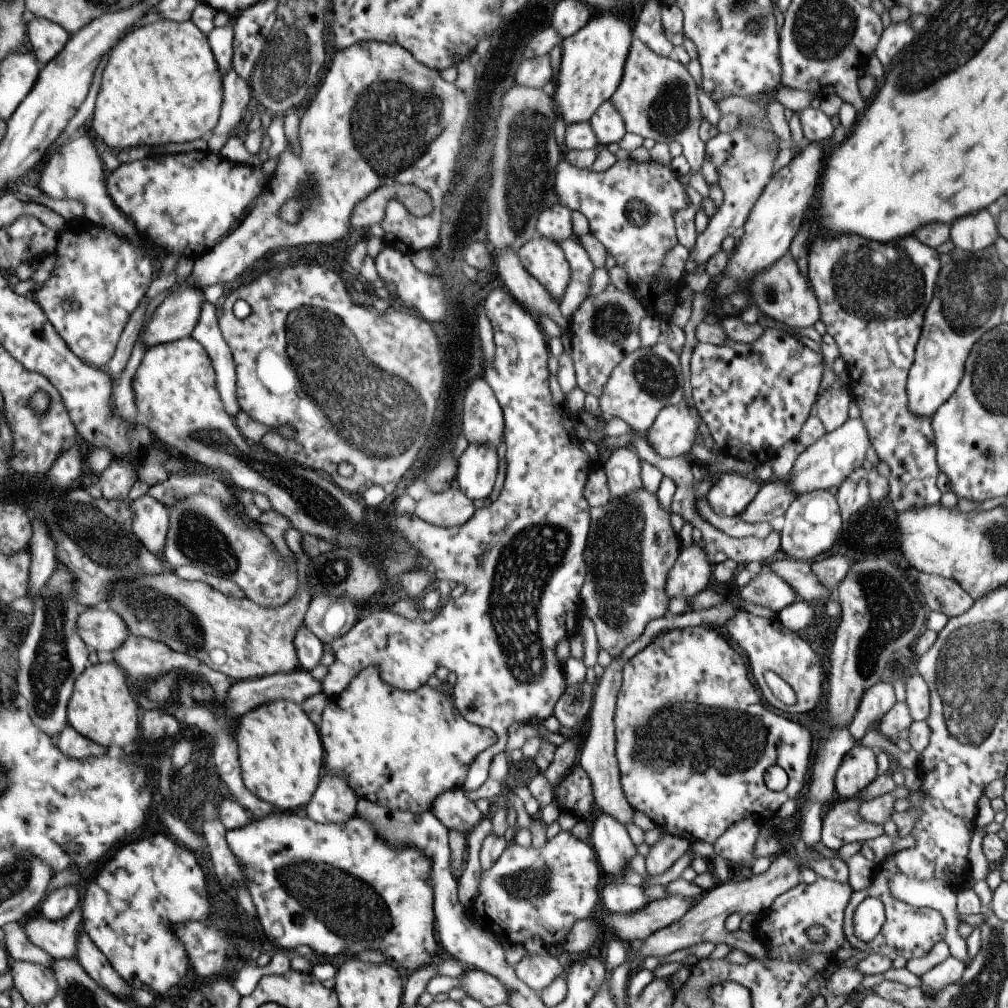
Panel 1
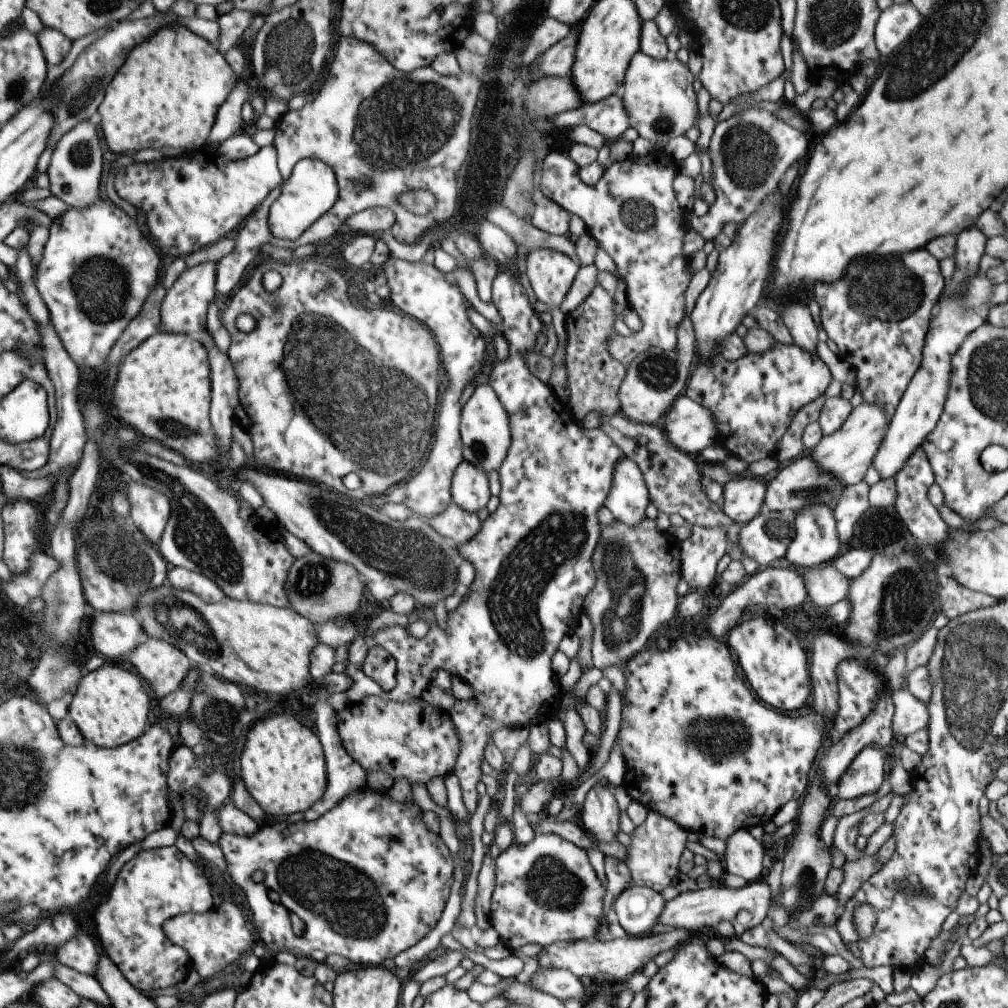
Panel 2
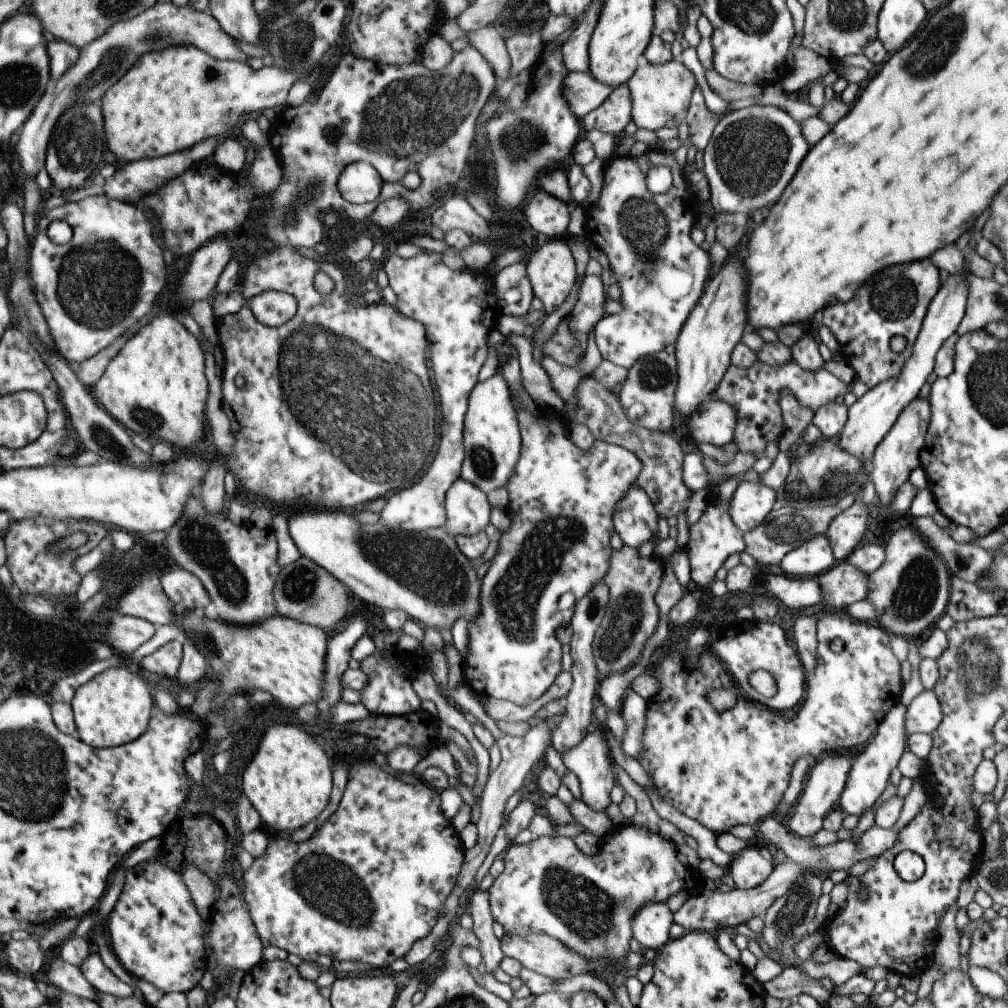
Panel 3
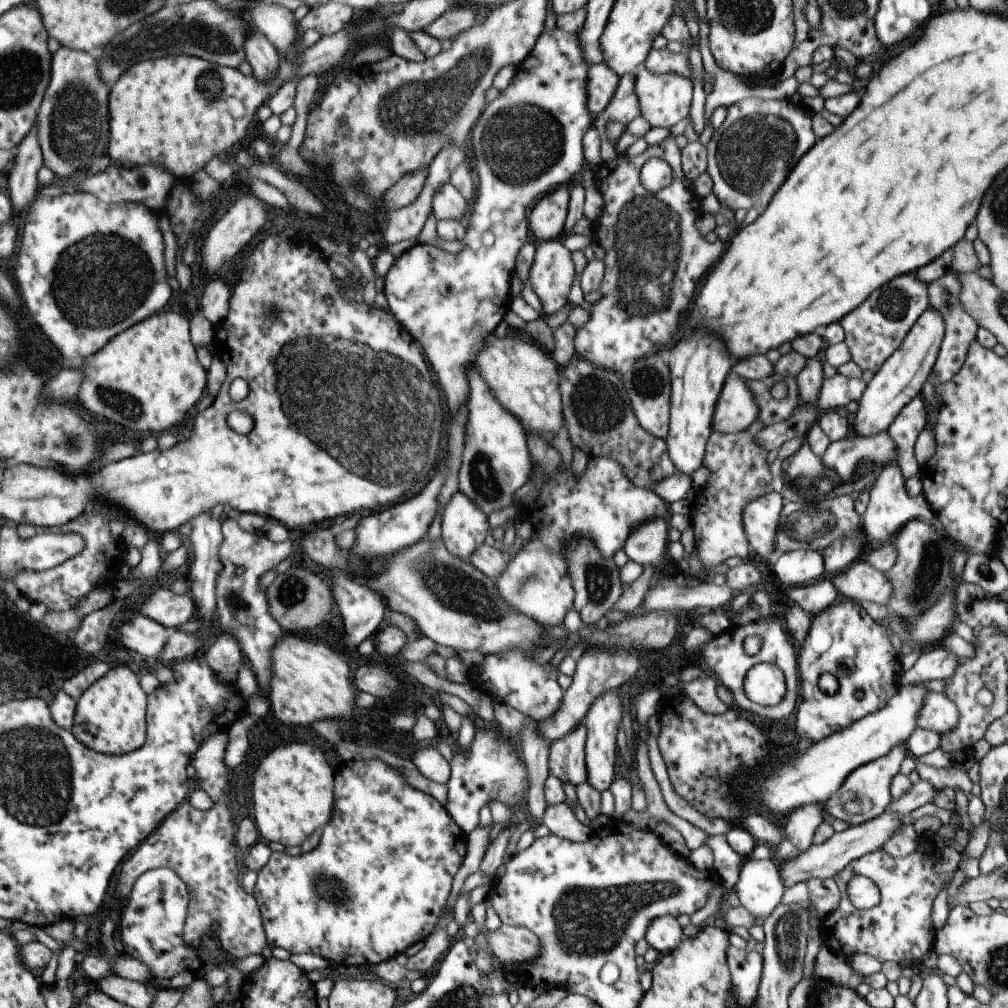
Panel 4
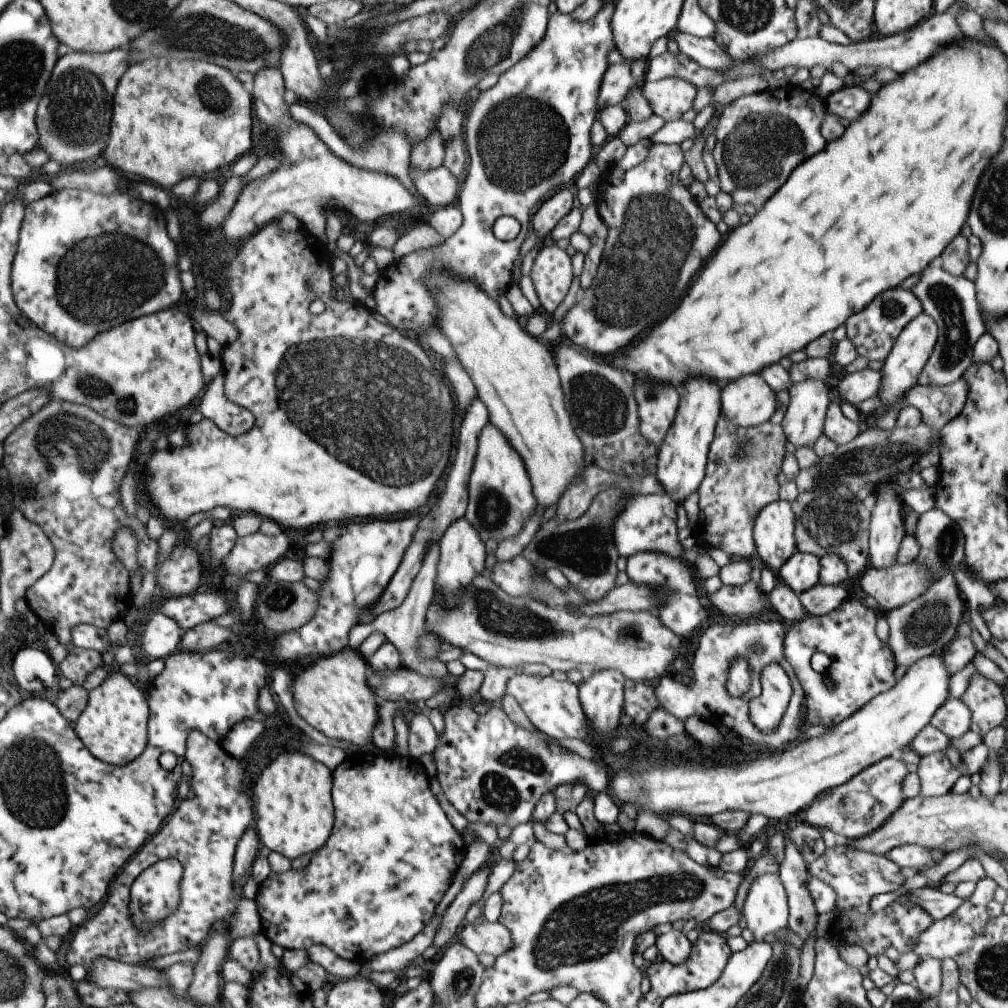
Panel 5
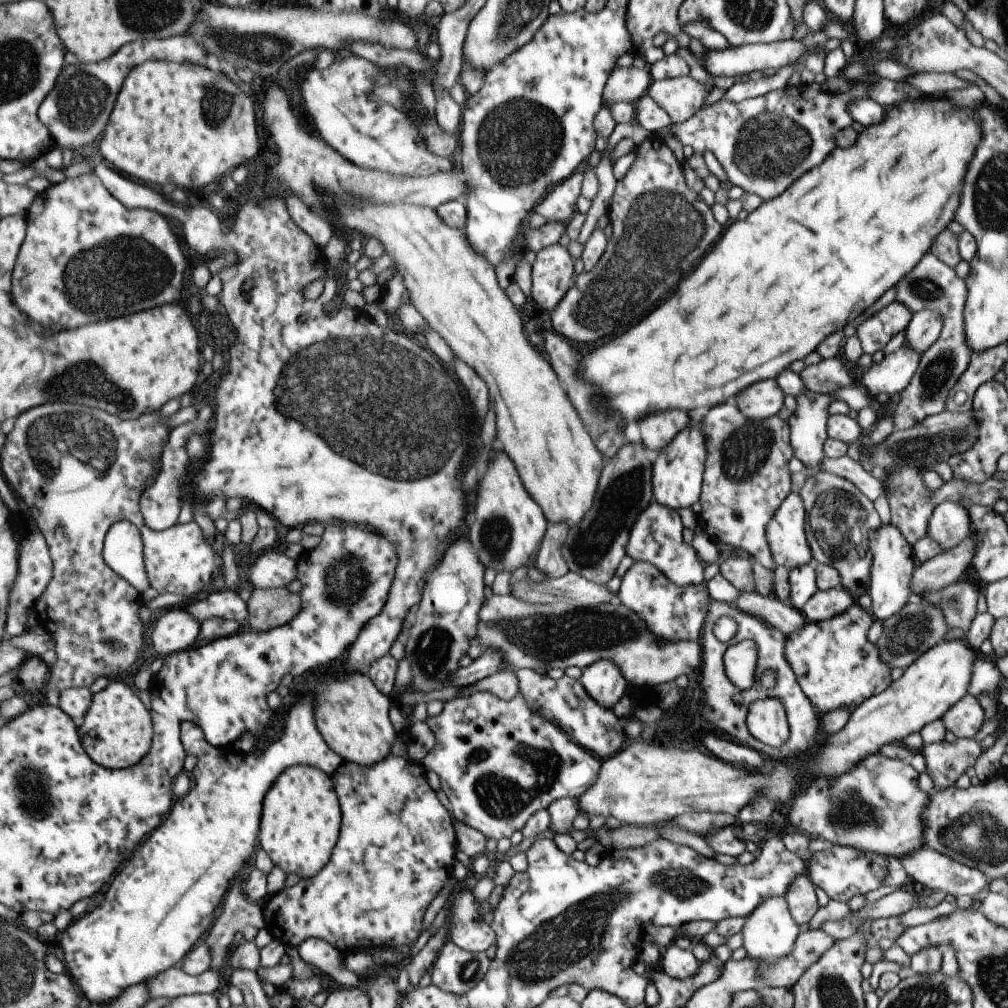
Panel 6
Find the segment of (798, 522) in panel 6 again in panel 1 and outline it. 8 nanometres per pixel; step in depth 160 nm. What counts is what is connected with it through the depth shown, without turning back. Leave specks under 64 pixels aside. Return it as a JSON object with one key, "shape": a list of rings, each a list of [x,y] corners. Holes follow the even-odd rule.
{"shape":[[[721,474],[712,479],[713,484],[705,498],[717,516],[735,517],[753,500],[761,483],[739,474]]]}

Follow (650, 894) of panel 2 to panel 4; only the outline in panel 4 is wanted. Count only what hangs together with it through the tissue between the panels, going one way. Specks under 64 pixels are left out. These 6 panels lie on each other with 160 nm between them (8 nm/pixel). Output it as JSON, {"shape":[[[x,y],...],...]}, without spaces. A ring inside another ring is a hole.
{"shape":[[[671,915],[652,918],[644,932],[645,942],[659,954],[668,953],[682,938],[681,927]]]}

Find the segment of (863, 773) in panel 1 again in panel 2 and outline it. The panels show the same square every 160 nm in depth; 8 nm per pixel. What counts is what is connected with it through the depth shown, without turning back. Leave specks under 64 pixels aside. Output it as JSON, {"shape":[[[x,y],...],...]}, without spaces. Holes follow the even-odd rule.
{"shape":[[[876,745],[862,748],[838,776],[834,798],[854,799],[875,793],[885,779],[881,766],[886,757],[884,750]]]}

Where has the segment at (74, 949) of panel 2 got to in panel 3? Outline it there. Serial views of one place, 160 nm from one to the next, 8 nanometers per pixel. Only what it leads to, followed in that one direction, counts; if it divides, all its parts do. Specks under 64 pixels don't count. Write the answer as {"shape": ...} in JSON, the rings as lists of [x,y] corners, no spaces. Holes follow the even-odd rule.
{"shape":[[[94,947],[91,954],[83,961],[80,966],[87,980],[96,988],[97,991],[112,994],[121,998],[129,998],[139,995],[135,987],[121,982],[101,960],[101,956]]]}

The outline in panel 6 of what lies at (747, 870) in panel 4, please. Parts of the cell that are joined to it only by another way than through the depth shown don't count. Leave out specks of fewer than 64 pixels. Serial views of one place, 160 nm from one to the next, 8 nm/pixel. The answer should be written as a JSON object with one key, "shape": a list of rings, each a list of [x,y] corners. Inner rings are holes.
{"shape":[[[782,896],[765,898],[757,904],[749,916],[744,918],[741,928],[741,947],[745,950],[745,958],[749,960],[761,960],[765,964],[775,964],[781,956],[787,956],[793,950],[793,944],[799,936],[799,926],[790,916],[787,904]]]}

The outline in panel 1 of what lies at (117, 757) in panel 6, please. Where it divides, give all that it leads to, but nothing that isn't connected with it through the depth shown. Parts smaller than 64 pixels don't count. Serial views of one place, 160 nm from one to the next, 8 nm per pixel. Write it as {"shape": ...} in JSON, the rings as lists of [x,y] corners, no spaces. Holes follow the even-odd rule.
{"shape":[[[95,664],[77,680],[69,702],[68,722],[93,742],[105,746],[131,747],[141,734],[143,708],[133,697],[127,674],[115,664]]]}

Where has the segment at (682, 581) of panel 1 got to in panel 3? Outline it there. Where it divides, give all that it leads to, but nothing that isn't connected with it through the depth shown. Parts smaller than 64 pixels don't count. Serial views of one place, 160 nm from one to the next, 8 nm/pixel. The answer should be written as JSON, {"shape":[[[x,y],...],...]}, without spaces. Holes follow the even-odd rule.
{"shape":[[[713,501],[712,506],[704,511],[698,521],[687,524],[687,541],[683,550],[689,562],[690,579],[697,586],[708,586],[727,556],[734,552],[741,553],[744,551],[742,533],[731,522],[728,513],[728,502],[716,503]]]}

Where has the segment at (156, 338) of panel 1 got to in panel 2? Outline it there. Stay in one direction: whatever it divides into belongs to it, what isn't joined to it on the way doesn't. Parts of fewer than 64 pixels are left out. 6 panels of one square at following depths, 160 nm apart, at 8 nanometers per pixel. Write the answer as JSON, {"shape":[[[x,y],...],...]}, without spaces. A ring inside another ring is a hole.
{"shape":[[[207,262],[187,269],[179,277],[179,280],[168,289],[167,296],[162,304],[161,331],[198,336],[207,330],[207,310],[209,310],[209,304],[215,300],[218,291],[216,287],[216,266],[217,262]]]}

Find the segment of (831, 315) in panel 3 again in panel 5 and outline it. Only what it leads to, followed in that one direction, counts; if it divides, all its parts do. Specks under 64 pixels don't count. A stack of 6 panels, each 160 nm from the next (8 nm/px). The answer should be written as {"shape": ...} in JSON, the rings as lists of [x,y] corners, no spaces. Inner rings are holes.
{"shape":[[[901,286],[889,288],[883,294],[877,294],[863,310],[847,318],[844,324],[846,338],[849,338],[849,342],[855,346],[858,356],[862,356],[867,361],[883,361],[891,351],[901,330],[904,330],[904,327],[920,313],[922,313],[921,304],[911,290],[905,290]]]}

